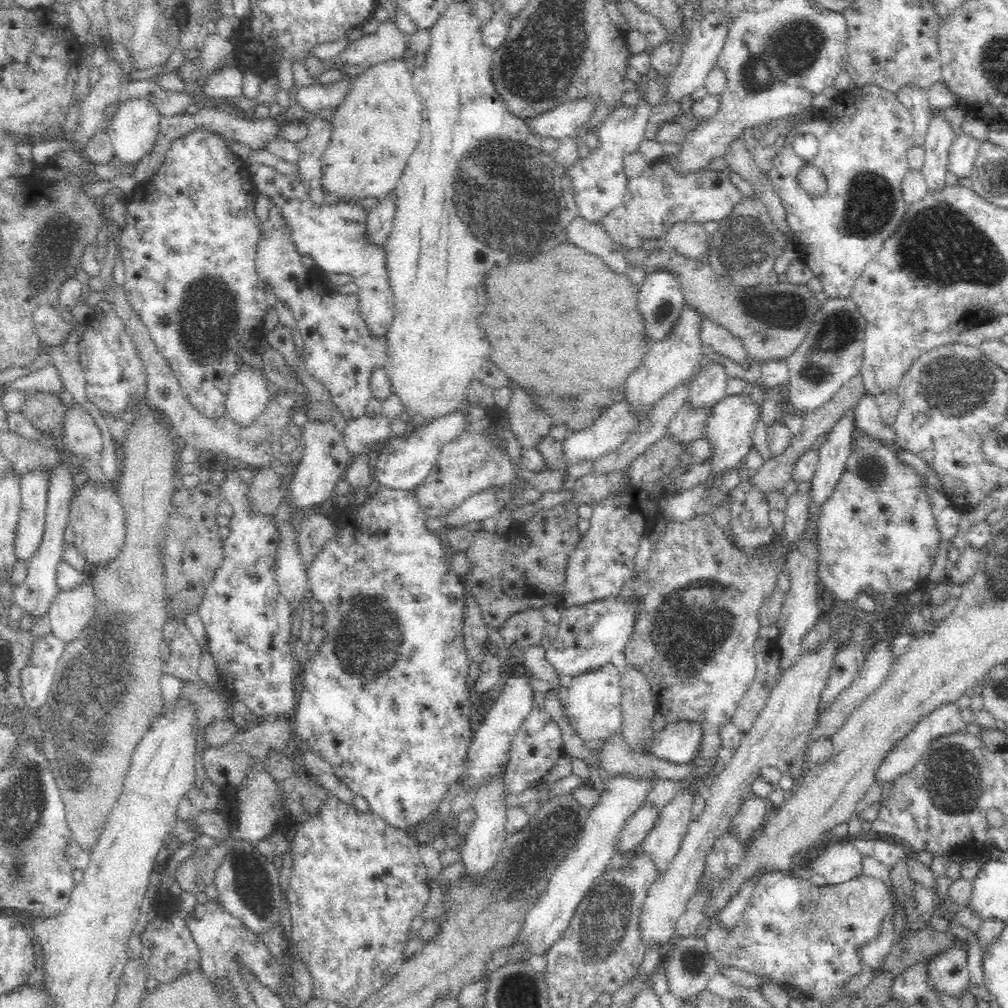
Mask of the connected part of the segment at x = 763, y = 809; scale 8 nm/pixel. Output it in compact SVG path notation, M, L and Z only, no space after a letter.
M753 794L744 801L740 812L734 816L731 823L732 825L736 825L736 829L738 829L738 833L740 833L744 844L746 844L748 838L762 824L769 808L770 804L767 800L756 798Z

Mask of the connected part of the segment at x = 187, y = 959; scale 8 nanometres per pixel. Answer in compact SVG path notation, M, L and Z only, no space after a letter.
M159 887L154 902L154 913L152 920L144 924L144 930L139 935L142 943L142 955L139 958L145 966L147 978L154 978L156 982L173 981L184 971L198 967L201 962L201 950L193 938L193 931L188 927L189 921L197 908L197 900L192 894L180 892L178 896L170 893L163 894Z

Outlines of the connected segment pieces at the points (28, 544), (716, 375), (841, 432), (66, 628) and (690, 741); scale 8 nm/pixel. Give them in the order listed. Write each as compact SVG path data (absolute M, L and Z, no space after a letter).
M23 475L20 480L21 507L14 542L16 558L30 566L45 540L47 484L43 476Z
M702 359L702 363L706 365L706 372L691 387L686 403L690 411L712 409L726 397L724 388L726 388L725 382L728 376L723 367L708 359Z
M859 404L850 406L838 418L838 422L826 439L817 447L819 452L819 466L817 474L812 480L814 502L810 506L810 517L813 517L819 504L829 496L833 486L845 472L848 458L852 453L852 446L859 436L857 429L857 409Z
M87 582L69 591L59 590L54 597L54 602L52 602L48 614L50 633L63 643L74 640L81 633L84 626L88 624L90 618L94 618L94 605L95 598L92 587Z
M666 722L655 730L649 750L658 758L687 763L698 748L701 728L696 722Z

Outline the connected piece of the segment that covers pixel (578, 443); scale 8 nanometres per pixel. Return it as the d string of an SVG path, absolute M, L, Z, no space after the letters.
M623 401L610 402L586 428L572 432L564 441L568 463L584 458L596 460L620 446L636 428L636 421L628 417L628 407Z

